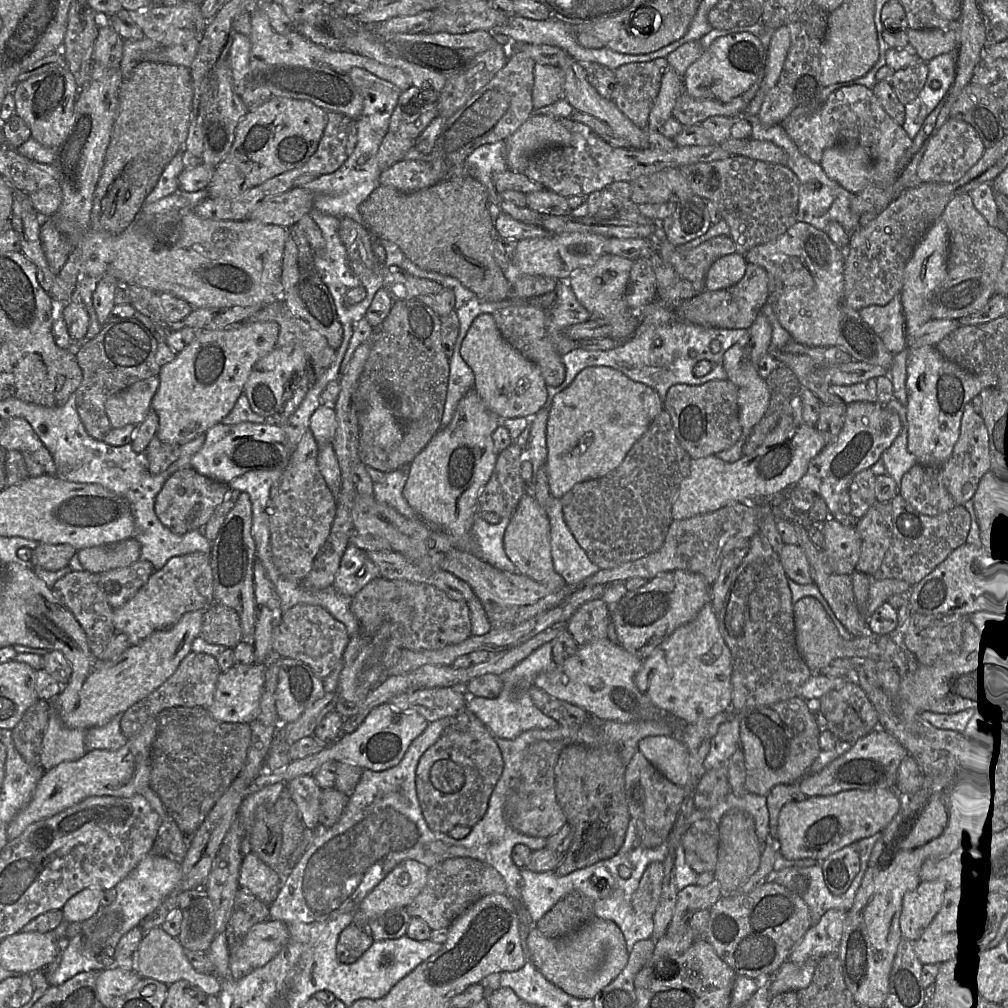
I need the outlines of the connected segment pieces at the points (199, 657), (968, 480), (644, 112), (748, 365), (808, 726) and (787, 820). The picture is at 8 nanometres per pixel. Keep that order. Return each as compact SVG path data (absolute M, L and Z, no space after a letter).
M190 652L176 671L158 689L138 701L121 714L120 726L127 739L136 735L150 719L156 718L165 709L184 706L208 707L213 700L216 684L222 670L217 659L206 653Z
M969 402L962 417L960 437L954 446L952 455L942 465L945 487L956 505L963 506L974 497L981 478L991 469L988 430L981 415L974 411L972 402Z
M666 58L621 65L613 72L616 84L611 101L634 125L645 131L669 64Z
M760 312L746 334L723 355L722 365L727 379L737 387L738 417L742 429L752 429L761 420L771 399L771 390L765 379L758 374L758 363L769 349L771 334L772 326L767 317Z
M800 697L789 698L770 705L748 707L734 712L740 723L739 747L745 755L745 788L751 793L767 796L777 784L800 781L822 751L819 745L820 730L817 716L810 709L810 702Z
M894 788L875 790L847 790L827 796L808 797L803 801L786 803L779 815L778 840L782 855L791 860L813 858L824 861L843 847L881 832L899 811L902 797Z

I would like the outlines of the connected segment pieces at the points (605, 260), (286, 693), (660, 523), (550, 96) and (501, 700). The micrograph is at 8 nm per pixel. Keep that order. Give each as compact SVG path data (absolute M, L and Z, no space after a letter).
M603 254L593 265L576 271L567 280L579 303L590 313L591 319L610 321L610 337L616 341L630 338L641 322L625 302L632 264L630 259Z
M281 657L279 665L276 707L280 723L290 723L324 696L324 685L310 666L300 660Z
M664 410L616 469L604 477L577 483L565 493L560 498L565 522L590 561L600 569L609 569L659 550L674 521L672 507L691 461Z
M536 63L532 89L533 108L550 105L563 97L564 74L559 66Z
M504 685L500 695L494 699L468 696L467 710L473 713L495 738L514 739L527 730L555 729L560 726L556 720L544 714L534 705L529 691L511 685Z

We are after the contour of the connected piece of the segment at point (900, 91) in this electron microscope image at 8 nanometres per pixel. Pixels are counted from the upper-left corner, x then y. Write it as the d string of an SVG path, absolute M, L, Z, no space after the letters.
M926 62L917 63L894 72L889 83L903 105L910 103L919 95L927 74Z

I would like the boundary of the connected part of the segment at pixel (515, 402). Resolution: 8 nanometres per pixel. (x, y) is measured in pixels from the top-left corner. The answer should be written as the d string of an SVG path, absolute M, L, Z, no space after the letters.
M491 314L474 319L462 340L460 353L474 374L475 391L500 419L531 418L545 405L547 385L540 369L502 337Z

